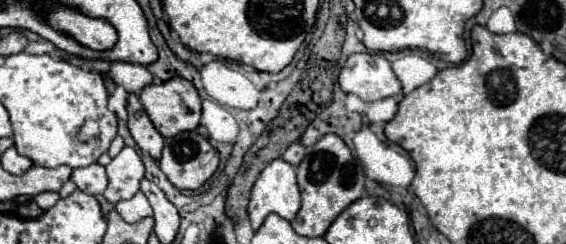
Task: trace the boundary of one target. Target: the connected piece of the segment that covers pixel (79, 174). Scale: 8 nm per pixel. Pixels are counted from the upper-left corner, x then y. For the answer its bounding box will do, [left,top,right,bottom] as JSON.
[71,164,107,196]

